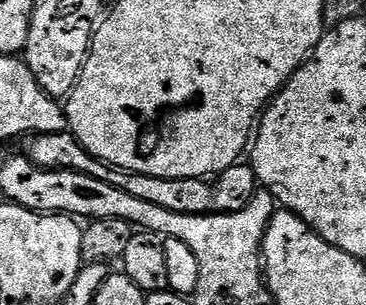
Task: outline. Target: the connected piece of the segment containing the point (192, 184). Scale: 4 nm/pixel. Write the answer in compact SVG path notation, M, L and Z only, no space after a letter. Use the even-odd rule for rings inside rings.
M68 130L65 132L33 133L23 137L21 151L40 168L51 171L68 169L73 172L84 173L98 181L107 182L124 190L134 198L141 198L154 206L163 206L173 213L194 215L213 215L215 212L238 213L251 201L258 191L257 176L254 169L246 162L234 164L222 172L214 181L207 179L166 179L152 178L151 175L136 174L122 166L112 166L89 155L78 140Z

